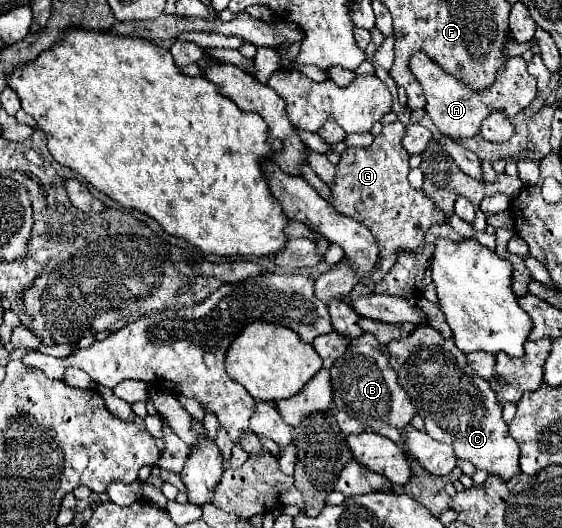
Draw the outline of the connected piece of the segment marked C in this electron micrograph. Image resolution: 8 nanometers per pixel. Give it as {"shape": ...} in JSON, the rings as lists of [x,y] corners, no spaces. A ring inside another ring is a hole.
{"shape":[[[420,325],[420,327],[416,327],[408,337],[392,339],[384,349],[386,349],[386,353],[388,353],[388,365],[390,365],[390,369],[394,369],[394,371],[398,373],[398,383],[406,389],[406,393],[408,393],[408,397],[412,399],[412,403],[414,403],[418,415],[426,417],[426,419],[424,419],[424,421],[426,421],[426,433],[428,433],[432,439],[436,439],[436,441],[444,441],[444,443],[452,445],[454,455],[456,455],[458,459],[466,459],[466,461],[470,461],[474,467],[478,467],[478,469],[486,469],[490,475],[500,475],[502,479],[510,479],[512,475],[520,473],[520,465],[518,465],[518,443],[512,439],[512,435],[508,433],[508,423],[502,419],[502,405],[500,405],[500,401],[498,401],[494,389],[490,387],[490,383],[474,373],[474,369],[472,369],[470,363],[466,361],[466,353],[462,353],[462,351],[454,345],[454,339],[452,339],[452,337],[450,337],[450,339],[444,339],[444,337],[442,337],[436,329],[432,329],[430,325]]]}

